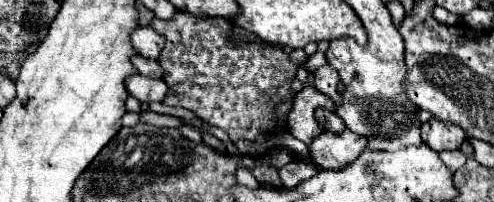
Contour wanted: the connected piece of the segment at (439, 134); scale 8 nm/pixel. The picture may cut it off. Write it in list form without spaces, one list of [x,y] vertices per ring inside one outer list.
[[[430,119],[430,121],[422,123],[422,141],[438,153],[460,149],[464,139],[466,139],[466,133],[462,131],[462,127],[448,125],[438,119]]]

